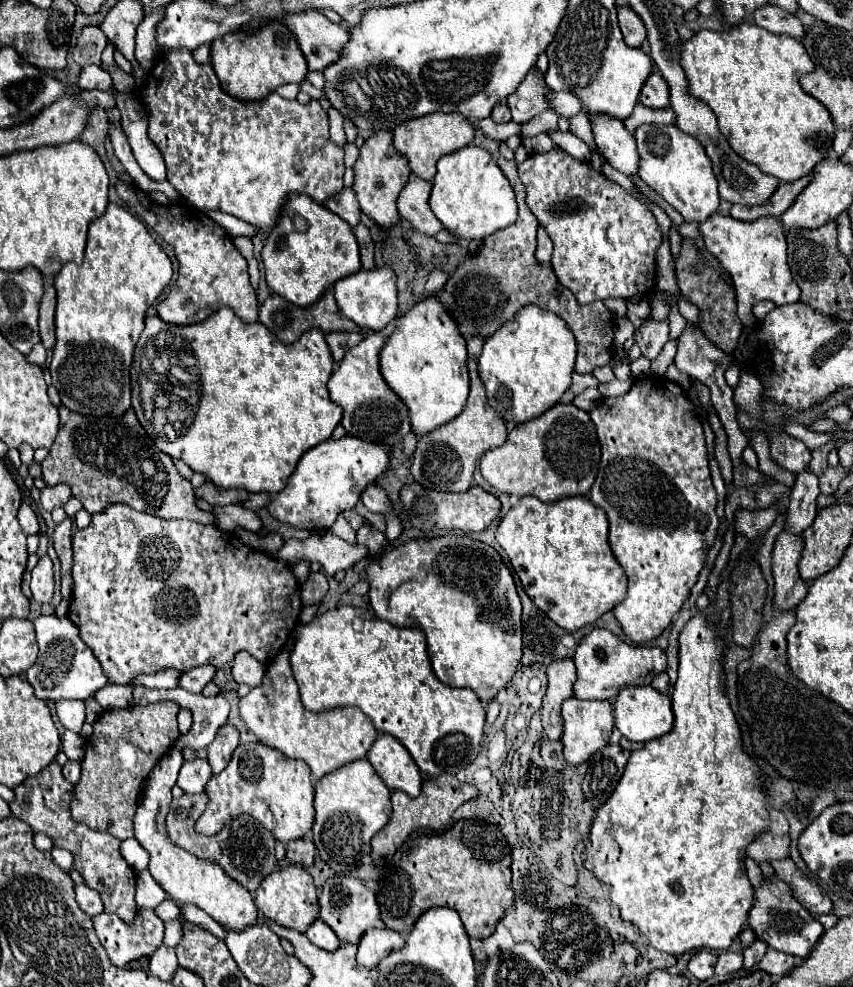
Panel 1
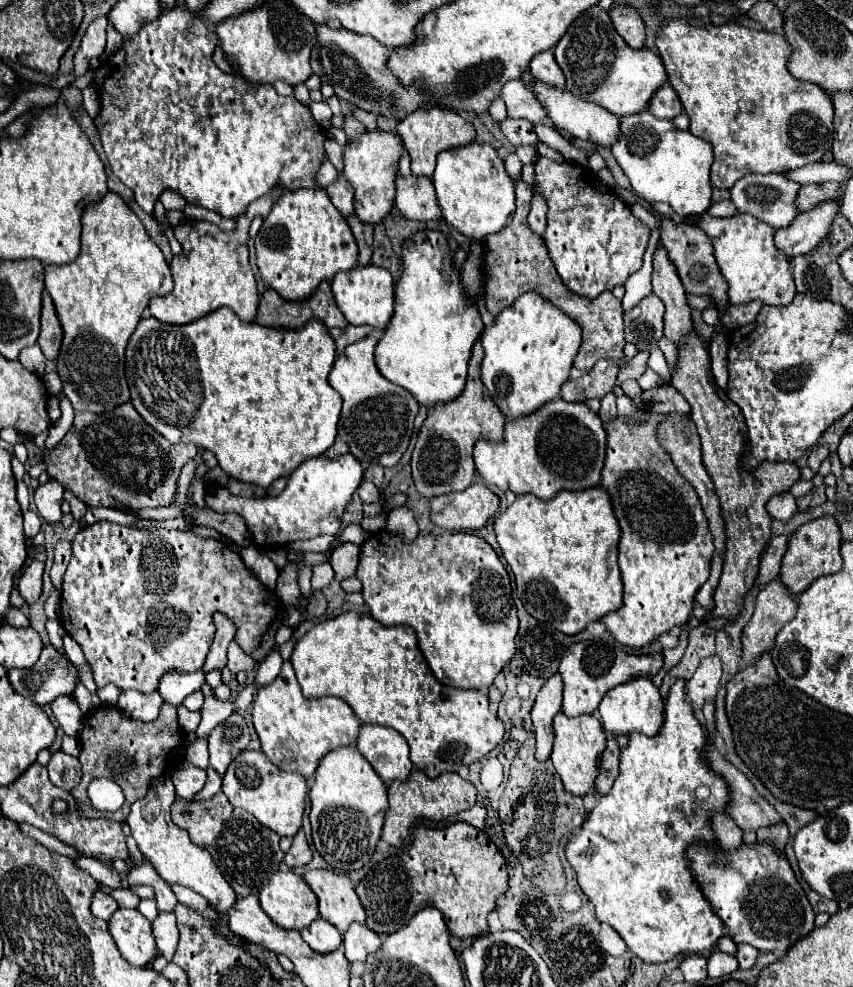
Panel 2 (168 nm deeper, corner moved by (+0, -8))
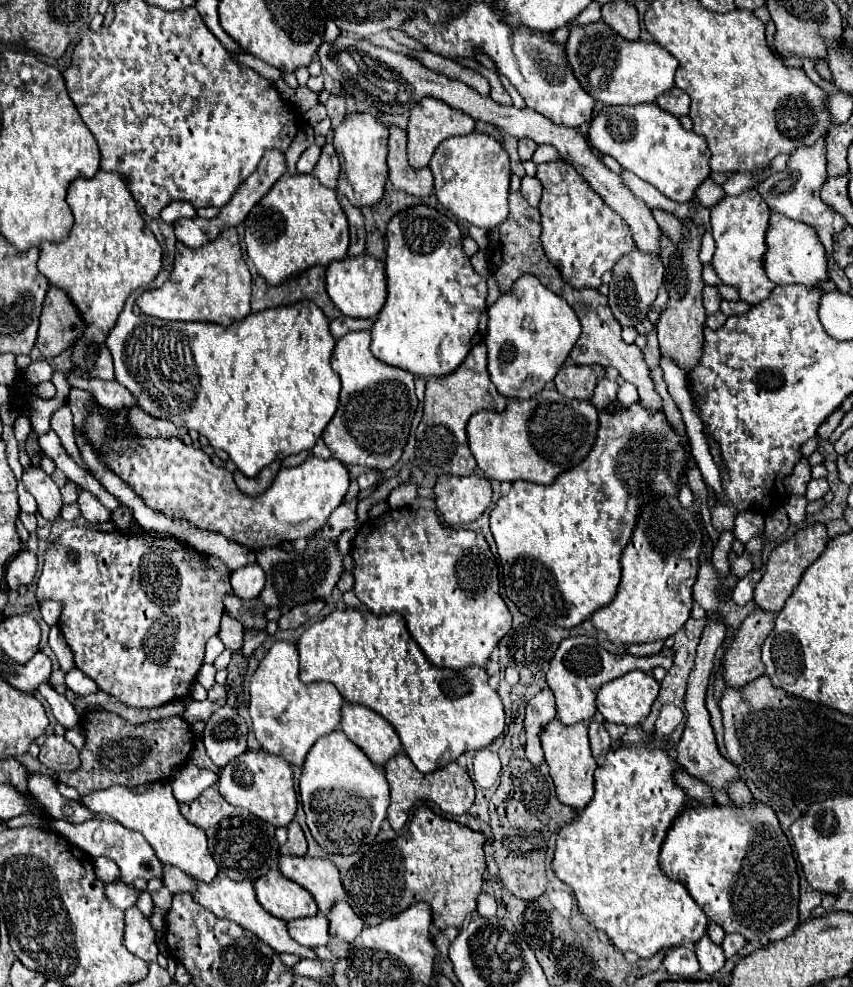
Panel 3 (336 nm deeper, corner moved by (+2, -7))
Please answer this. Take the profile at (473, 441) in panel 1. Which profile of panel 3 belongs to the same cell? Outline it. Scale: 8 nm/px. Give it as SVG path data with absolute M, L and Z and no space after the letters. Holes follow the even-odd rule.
M475 344L467 354L465 362L445 378L429 378L425 390L425 410L421 424L417 428L415 446L415 466L425 474L439 478L443 474L465 478L475 470L475 458L467 444L465 426L475 412L495 410L503 412L507 400L497 392L487 372L487 348L485 344Z

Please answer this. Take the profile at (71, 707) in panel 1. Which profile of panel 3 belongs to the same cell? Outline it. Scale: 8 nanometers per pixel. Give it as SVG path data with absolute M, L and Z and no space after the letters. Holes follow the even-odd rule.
M43 684L39 694L49 702L51 712L55 716L55 720L63 726L63 728L75 728L79 724L79 714L75 710L75 706L67 700L67 696L59 694L51 684Z

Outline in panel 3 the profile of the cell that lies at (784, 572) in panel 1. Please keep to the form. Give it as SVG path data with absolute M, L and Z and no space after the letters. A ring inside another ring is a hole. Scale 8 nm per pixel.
M755 608L739 626L731 648L725 652L725 682L727 686L741 688L747 682L765 674L761 662L761 646L763 640L775 626L775 614L763 612L763 608Z

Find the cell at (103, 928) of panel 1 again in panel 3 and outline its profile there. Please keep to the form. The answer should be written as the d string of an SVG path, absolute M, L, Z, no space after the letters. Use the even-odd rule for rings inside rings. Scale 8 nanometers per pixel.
M131 906L125 910L125 948L135 954L137 958L145 960L147 964L157 960L157 944L155 944L155 930L151 928L149 920L139 912L139 908Z

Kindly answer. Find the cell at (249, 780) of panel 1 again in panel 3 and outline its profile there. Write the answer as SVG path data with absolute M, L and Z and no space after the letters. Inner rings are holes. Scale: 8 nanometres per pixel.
M247 750L241 756L233 758L221 770L217 780L217 790L233 806L247 808L251 814L273 824L275 828L287 826L297 812L297 792L293 788L291 766L285 760L279 760L279 756L267 754L265 750L257 750L257 752Z

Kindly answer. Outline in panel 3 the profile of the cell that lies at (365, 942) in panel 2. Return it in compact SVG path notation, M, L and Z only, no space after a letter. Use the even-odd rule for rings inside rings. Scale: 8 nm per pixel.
M337 902L329 912L329 932L345 944L351 944L359 932L363 932L361 918L351 910L347 902Z

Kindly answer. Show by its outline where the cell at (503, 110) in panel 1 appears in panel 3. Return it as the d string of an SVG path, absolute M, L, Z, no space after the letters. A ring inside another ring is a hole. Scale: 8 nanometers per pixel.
M523 138L523 140L519 140L519 146L517 146L517 150L519 150L519 158L521 158L521 160L529 160L529 158L533 156L535 148L537 148L537 144L535 144L531 138Z

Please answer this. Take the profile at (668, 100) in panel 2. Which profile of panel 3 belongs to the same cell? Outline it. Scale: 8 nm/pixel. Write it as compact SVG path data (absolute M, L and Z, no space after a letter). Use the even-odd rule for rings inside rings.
M673 86L663 96L657 98L657 106L679 118L679 116L689 114L689 96L683 90L679 90L677 86Z

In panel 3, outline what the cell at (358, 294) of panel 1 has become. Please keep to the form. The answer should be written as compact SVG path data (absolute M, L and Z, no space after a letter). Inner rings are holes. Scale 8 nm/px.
M361 254L357 258L345 258L333 262L327 268L327 294L343 316L375 318L381 312L387 296L387 276L383 262L371 254Z

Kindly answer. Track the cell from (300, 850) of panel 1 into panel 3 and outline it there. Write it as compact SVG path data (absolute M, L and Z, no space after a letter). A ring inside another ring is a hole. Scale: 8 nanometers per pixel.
M293 820L287 830L289 830L289 840L285 846L281 846L281 856L305 856L307 854L307 840L305 840L303 830L297 824L297 820Z

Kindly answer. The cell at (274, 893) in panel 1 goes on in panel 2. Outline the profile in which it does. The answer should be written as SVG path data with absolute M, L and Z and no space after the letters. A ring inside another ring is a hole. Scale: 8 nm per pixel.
M277 871L259 891L259 903L285 929L303 929L319 917L317 895L293 871Z

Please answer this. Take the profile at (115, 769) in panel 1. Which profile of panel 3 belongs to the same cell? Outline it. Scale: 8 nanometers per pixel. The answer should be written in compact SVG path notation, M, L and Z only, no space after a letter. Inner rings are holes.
M91 710L81 716L81 730L85 734L81 766L75 772L59 774L59 780L75 788L81 796L97 788L109 788L111 784L135 788L157 780L169 780L175 768L189 760L195 742L193 728L181 716L133 726L113 712Z

